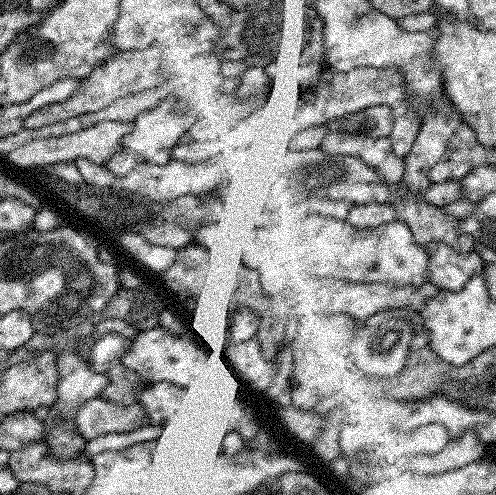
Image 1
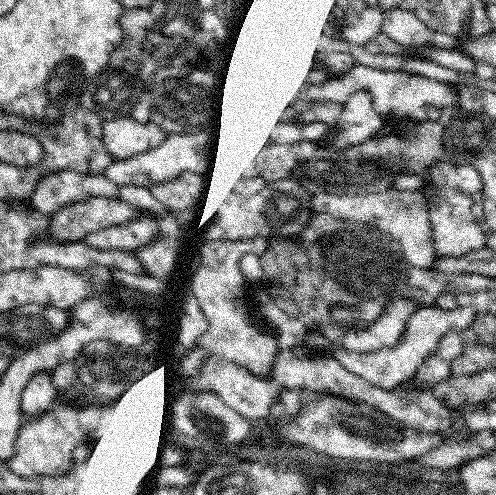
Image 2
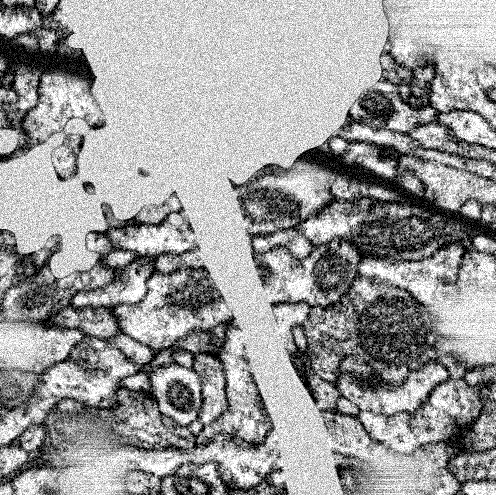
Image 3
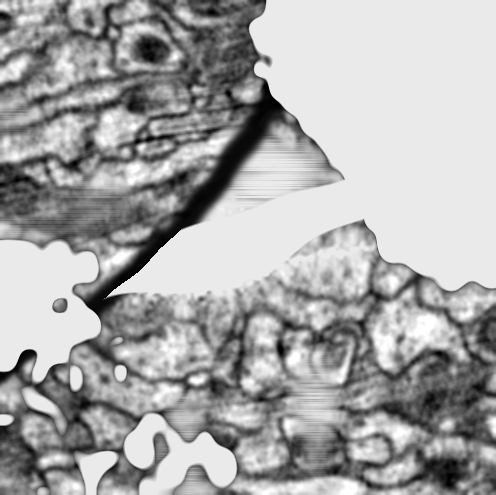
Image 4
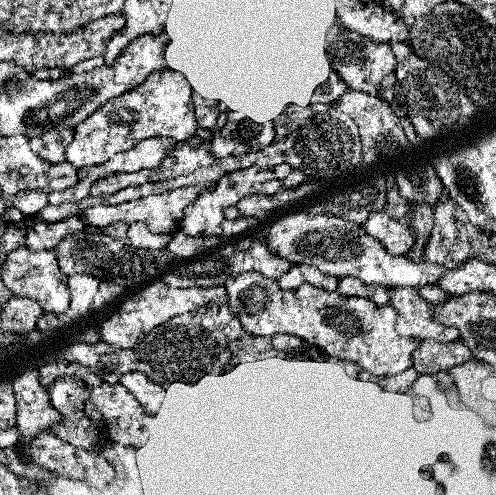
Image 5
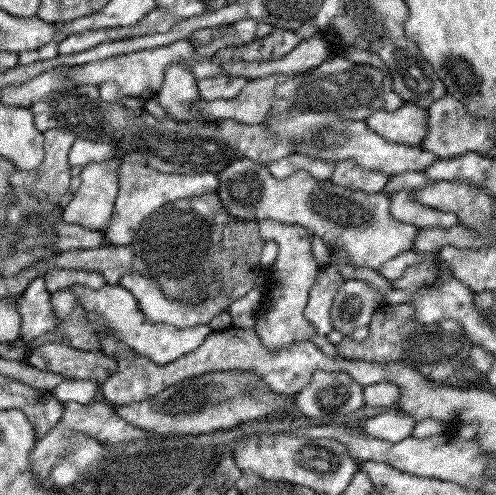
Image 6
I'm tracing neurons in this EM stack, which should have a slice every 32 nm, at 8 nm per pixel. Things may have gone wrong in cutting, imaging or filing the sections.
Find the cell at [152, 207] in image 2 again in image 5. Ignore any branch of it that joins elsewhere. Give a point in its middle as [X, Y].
[436, 296]

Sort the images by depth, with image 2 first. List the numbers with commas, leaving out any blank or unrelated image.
2, 6, 3, 5, 4, 1

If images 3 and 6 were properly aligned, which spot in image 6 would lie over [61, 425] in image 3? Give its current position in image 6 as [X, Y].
[458, 345]

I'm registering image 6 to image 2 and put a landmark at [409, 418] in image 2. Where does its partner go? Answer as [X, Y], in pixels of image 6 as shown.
[144, 392]

